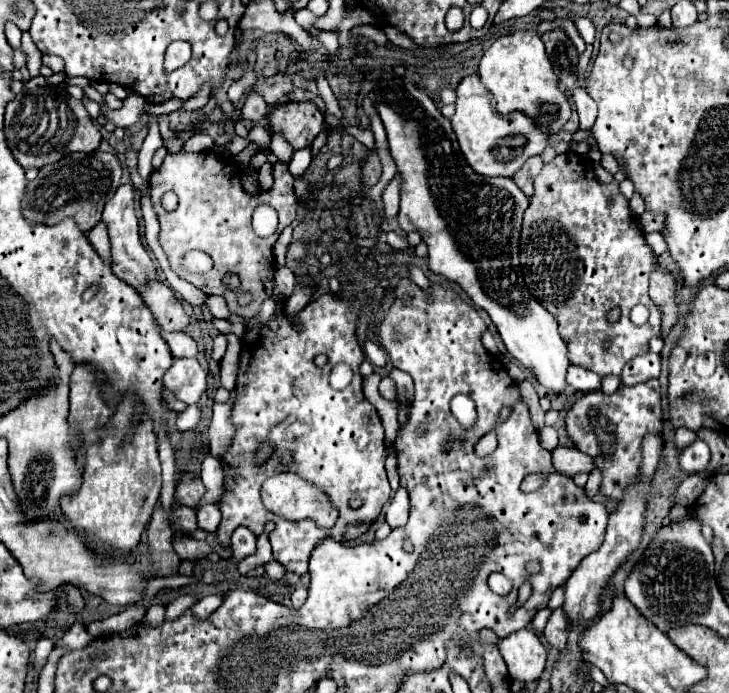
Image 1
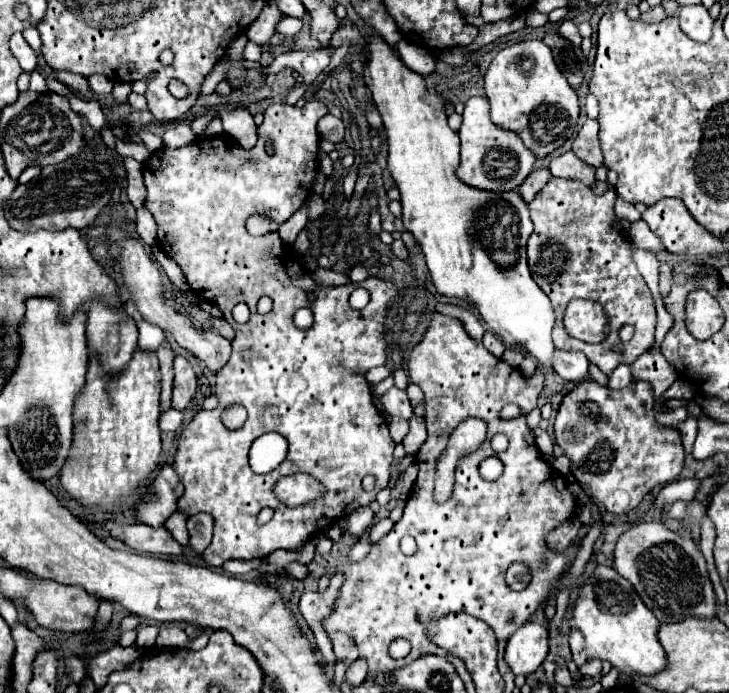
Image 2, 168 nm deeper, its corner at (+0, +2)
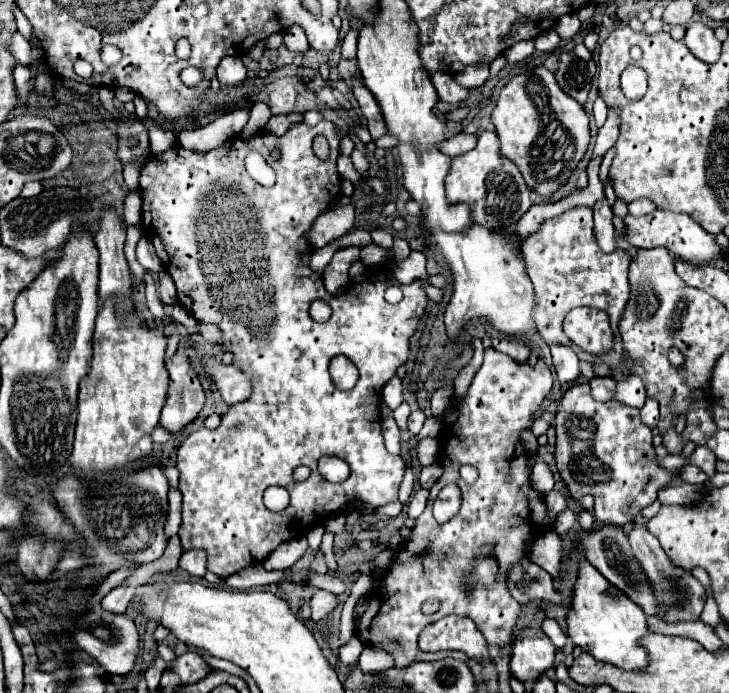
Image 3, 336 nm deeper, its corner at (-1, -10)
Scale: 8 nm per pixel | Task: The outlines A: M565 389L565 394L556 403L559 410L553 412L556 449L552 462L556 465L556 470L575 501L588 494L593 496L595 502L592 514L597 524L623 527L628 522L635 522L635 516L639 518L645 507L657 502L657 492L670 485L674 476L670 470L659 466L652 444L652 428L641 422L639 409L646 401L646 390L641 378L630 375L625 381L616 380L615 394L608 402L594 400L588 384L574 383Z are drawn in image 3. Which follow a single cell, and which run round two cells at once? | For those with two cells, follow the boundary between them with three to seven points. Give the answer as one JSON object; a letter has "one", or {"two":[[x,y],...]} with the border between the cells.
{"A":{"two":[[613,399],[616,398],[638,409]]}}

